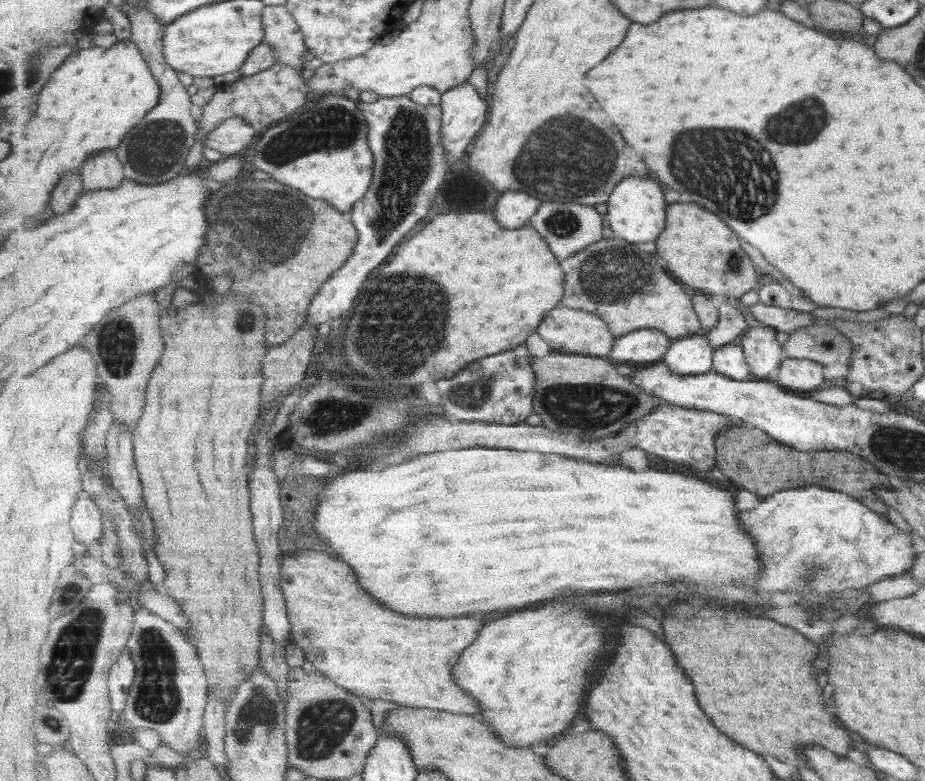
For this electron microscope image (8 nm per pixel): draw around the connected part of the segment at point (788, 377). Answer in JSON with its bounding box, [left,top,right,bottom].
[778,356,826,390]

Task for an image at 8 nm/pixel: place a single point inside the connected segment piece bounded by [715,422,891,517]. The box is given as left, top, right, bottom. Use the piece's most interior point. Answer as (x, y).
(755, 461)

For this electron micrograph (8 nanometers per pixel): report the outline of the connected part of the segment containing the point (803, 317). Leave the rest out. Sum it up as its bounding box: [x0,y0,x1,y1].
[746,301,814,336]

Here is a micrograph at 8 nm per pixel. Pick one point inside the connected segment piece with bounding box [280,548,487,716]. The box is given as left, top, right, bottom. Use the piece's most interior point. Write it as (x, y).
(372, 652)

